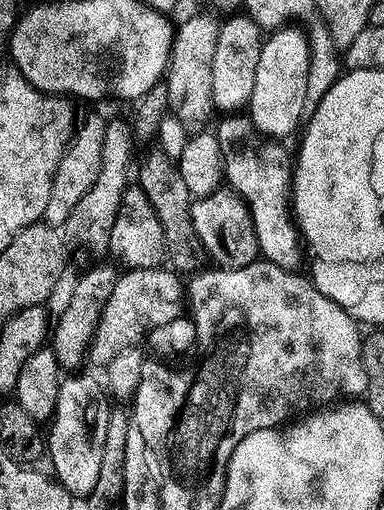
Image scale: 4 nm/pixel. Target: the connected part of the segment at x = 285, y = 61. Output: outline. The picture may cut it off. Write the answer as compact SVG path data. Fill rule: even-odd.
M286 26L281 30L274 30L263 39L262 49L260 50L260 62L256 65L256 86L252 86L250 103L248 105L248 115L250 121L258 127L263 136L271 138L286 138L294 131L297 133L298 119L307 111L308 105L306 95L308 94L308 74L310 73L310 53L312 51L311 41L306 40L302 32L297 32L297 27Z

